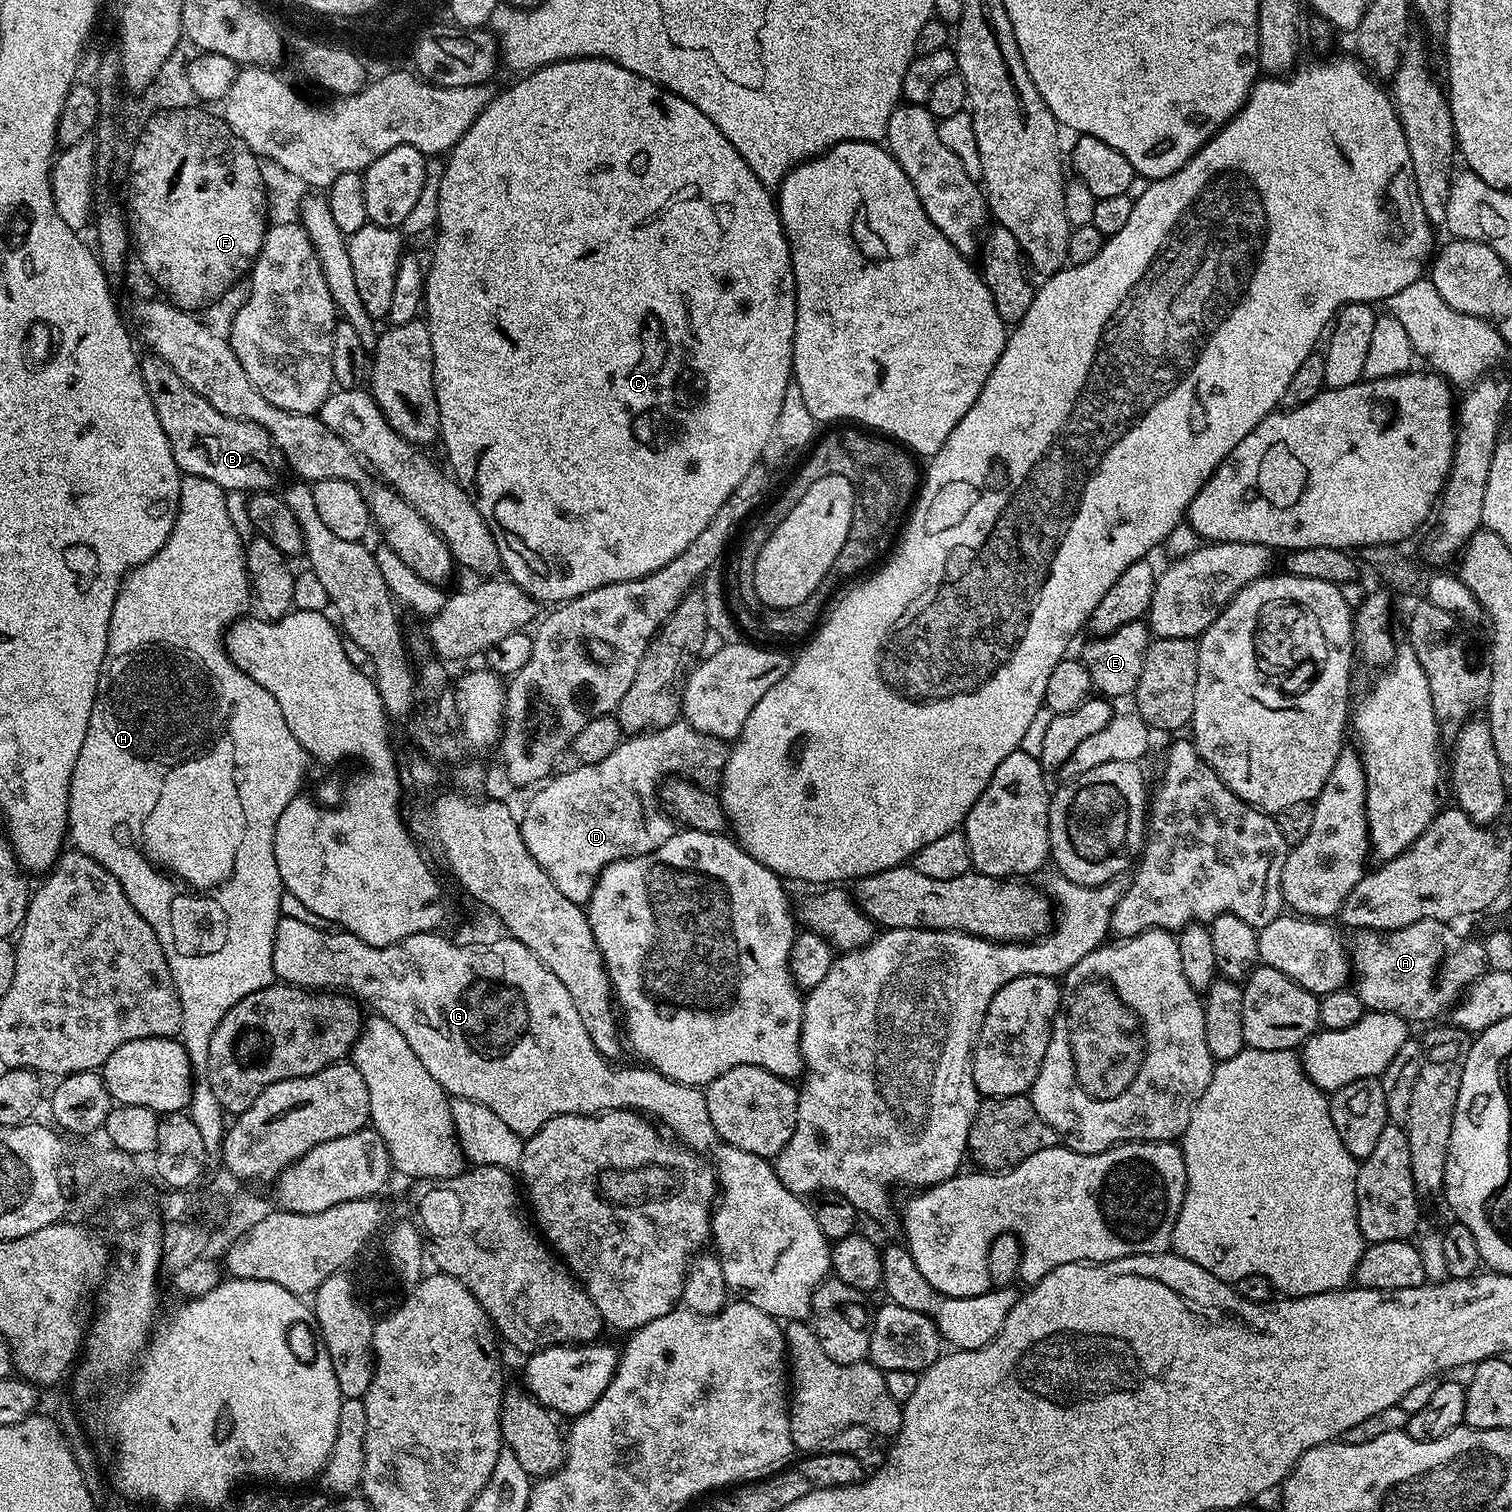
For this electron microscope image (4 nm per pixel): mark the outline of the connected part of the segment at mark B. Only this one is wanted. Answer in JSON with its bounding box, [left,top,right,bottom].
[140,354,274,494]

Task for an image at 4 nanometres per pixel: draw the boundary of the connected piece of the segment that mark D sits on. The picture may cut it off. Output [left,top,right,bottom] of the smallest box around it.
[519,718,729,905]

